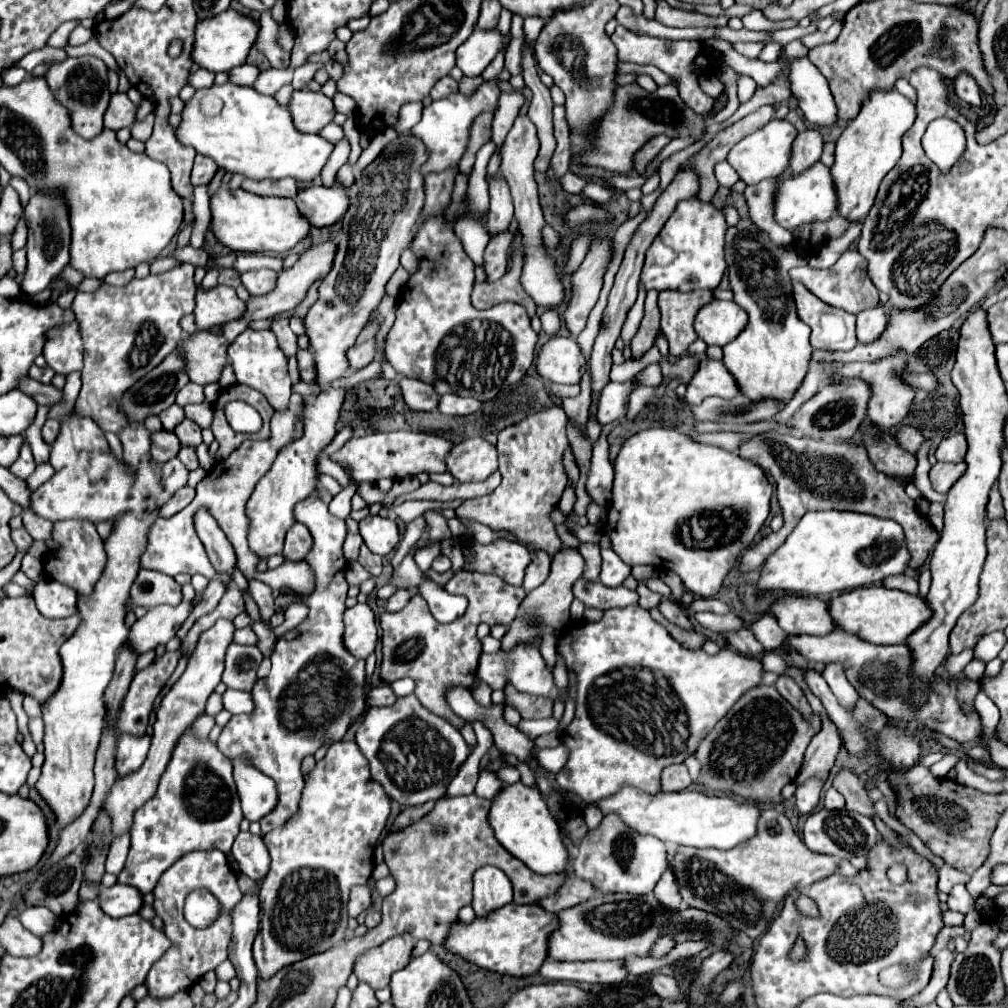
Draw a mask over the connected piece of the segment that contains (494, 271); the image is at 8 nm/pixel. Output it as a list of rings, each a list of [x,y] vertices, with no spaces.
[[[505,230],[505,232],[497,234],[497,236],[493,236],[489,240],[489,244],[487,244],[487,250],[485,250],[485,272],[487,272],[487,278],[491,282],[499,280],[507,270],[513,236],[515,234],[511,230]]]

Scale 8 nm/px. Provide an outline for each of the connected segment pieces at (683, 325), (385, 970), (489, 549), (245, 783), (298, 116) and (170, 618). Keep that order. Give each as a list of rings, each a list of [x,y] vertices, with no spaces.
[[[665,290],[659,294],[659,310],[661,310],[661,332],[669,340],[669,352],[673,356],[687,354],[689,346],[697,340],[693,322],[695,314],[701,306],[713,302],[711,290],[695,290],[695,292],[677,292]]]
[[[409,934],[393,936],[381,946],[361,954],[353,966],[353,974],[361,982],[367,982],[373,990],[385,988],[389,986],[391,974],[401,970],[409,962],[413,944],[415,940]]]
[[[497,540],[493,544],[473,544],[473,562],[465,562],[465,570],[497,574],[513,586],[521,586],[525,568],[531,562],[531,552],[515,542]]]
[[[247,758],[233,760],[233,776],[235,776],[237,792],[241,798],[243,816],[249,822],[261,820],[265,814],[275,810],[279,802],[275,782],[269,776],[255,770],[247,762]]]
[[[309,90],[293,92],[293,96],[289,100],[289,112],[293,116],[293,124],[303,134],[305,132],[317,134],[335,116],[331,98],[323,96],[321,92],[309,92]]]
[[[181,602],[179,606],[155,606],[131,626],[127,638],[139,654],[155,650],[159,644],[167,644],[177,634],[191,610],[191,602]]]

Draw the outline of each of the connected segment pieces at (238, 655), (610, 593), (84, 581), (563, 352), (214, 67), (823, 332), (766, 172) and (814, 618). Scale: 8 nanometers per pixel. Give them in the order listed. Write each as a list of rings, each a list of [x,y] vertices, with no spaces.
[[[231,644],[227,648],[225,656],[225,672],[223,682],[227,688],[245,690],[249,692],[257,680],[257,668],[263,660],[263,654],[257,646],[243,646],[243,644]]]
[[[579,578],[573,584],[573,594],[587,608],[599,608],[599,610],[625,608],[625,606],[631,606],[631,604],[637,604],[637,600],[639,600],[635,590],[629,590],[625,586],[607,588],[599,580],[597,582],[589,582],[585,578]]]
[[[77,520],[53,522],[51,538],[53,538],[53,542],[59,544],[59,548],[55,548],[53,554],[45,558],[45,562],[43,562],[45,572],[53,580],[73,588],[79,596],[93,594],[93,586],[97,584],[97,578],[101,578],[101,574],[105,570],[105,558],[107,558],[103,540],[99,538],[95,526],[91,522],[77,522]]]
[[[553,336],[537,352],[535,364],[537,374],[555,384],[579,384],[585,372],[585,358],[571,336]]]
[[[229,8],[213,18],[197,22],[193,42],[193,62],[209,72],[229,72],[233,66],[245,64],[245,58],[255,38],[257,38],[257,24],[249,16],[241,16]]]
[[[793,282],[793,298],[799,318],[811,328],[811,346],[815,350],[845,352],[857,346],[855,314],[821,302],[799,282]]]
[[[771,120],[767,126],[745,136],[739,144],[735,144],[735,148],[727,156],[727,162],[735,166],[739,178],[745,184],[757,184],[761,180],[777,178],[785,170],[789,170],[789,154],[793,152],[793,138],[797,138],[797,130],[791,122]]]
[[[783,594],[773,600],[769,614],[777,618],[779,626],[787,634],[825,636],[833,632],[833,620],[827,612],[827,604],[813,596]]]

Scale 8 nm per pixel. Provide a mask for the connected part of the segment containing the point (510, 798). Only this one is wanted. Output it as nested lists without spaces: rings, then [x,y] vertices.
[[[521,782],[505,786],[491,804],[489,824],[499,844],[509,854],[519,858],[529,870],[541,876],[565,874],[565,866],[569,866],[569,850],[561,838],[555,818],[547,810],[545,802],[541,800],[541,792],[537,788],[523,786]]]

